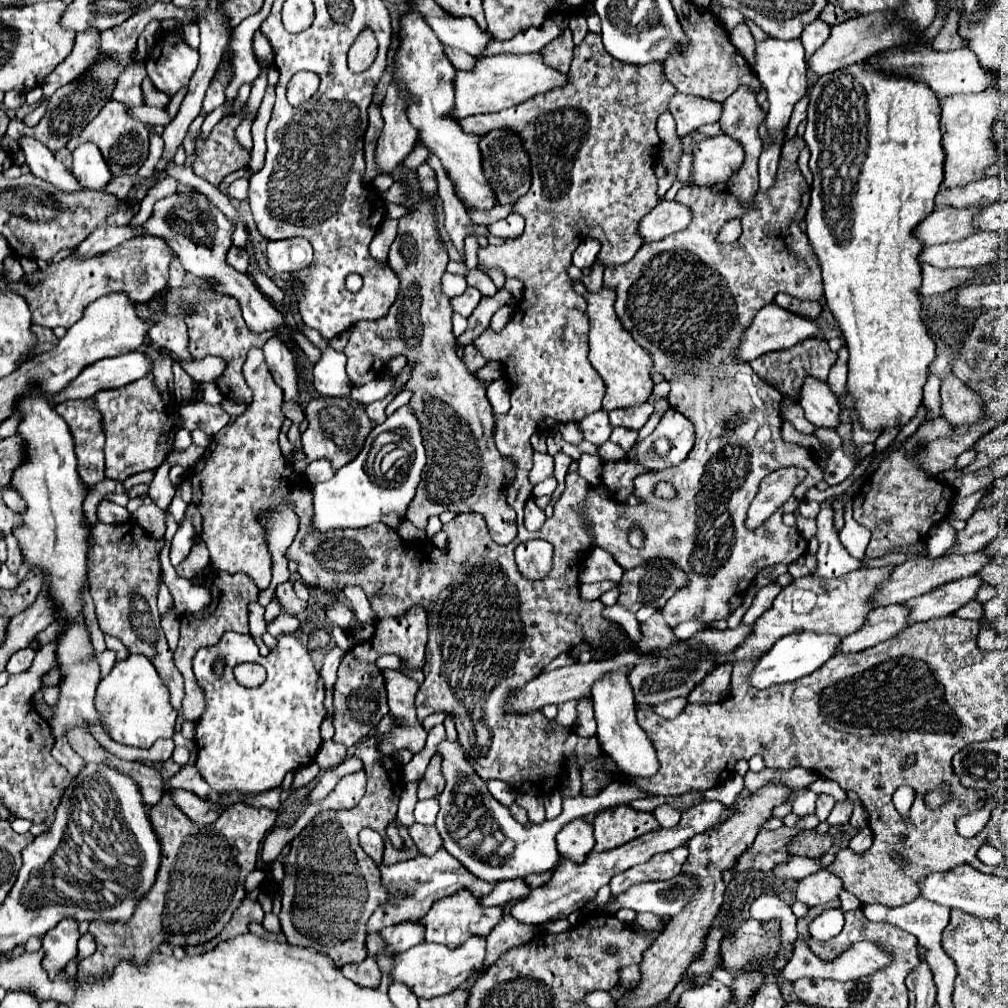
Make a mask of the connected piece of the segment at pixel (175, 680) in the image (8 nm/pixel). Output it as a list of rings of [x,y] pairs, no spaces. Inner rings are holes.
[[[127,520],[123,524],[95,524],[95,546],[91,546],[93,566],[91,566],[91,598],[95,602],[95,612],[99,628],[115,638],[119,638],[129,652],[147,654],[171,692],[171,706],[181,708],[185,688],[183,676],[173,664],[173,652],[163,636],[161,618],[157,612],[157,592],[159,592],[159,554],[165,546],[165,538],[155,540],[137,522]]]

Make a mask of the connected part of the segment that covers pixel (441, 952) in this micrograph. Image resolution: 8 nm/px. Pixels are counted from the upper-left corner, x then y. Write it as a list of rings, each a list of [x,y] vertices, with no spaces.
[[[471,936],[463,946],[455,948],[455,950],[449,950],[443,944],[421,942],[419,946],[413,946],[411,950],[397,956],[391,980],[407,984],[419,998],[435,998],[435,996],[443,996],[443,994],[451,994],[471,974],[483,970],[485,952],[487,952],[485,936]]]

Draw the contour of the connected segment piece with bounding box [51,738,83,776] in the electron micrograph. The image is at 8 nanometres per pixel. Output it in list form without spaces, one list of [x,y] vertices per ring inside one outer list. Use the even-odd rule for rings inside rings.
[[[59,738],[59,740],[55,742],[51,754],[53,754],[53,758],[55,758],[61,766],[65,766],[65,768],[69,770],[71,776],[77,774],[77,772],[81,770],[81,766],[83,766],[83,758],[71,748],[71,744],[69,744],[67,738]]]

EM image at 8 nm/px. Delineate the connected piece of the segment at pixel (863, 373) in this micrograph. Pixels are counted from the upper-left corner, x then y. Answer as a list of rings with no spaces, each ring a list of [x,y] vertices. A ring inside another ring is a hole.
[[[853,64],[847,68],[841,68],[833,74],[825,74],[817,78],[817,84],[811,94],[809,110],[807,110],[807,130],[803,134],[809,150],[811,150],[811,160],[809,168],[813,172],[813,188],[811,188],[811,204],[807,210],[807,236],[809,244],[813,248],[813,254],[819,262],[821,274],[823,274],[823,292],[829,302],[831,312],[837,314],[839,324],[843,328],[843,336],[849,346],[849,380],[847,380],[847,390],[853,398],[853,408],[857,412],[857,422],[873,432],[885,432],[889,428],[905,428],[911,418],[917,416],[919,406],[923,402],[923,386],[927,382],[929,368],[935,360],[935,340],[929,336],[927,326],[921,318],[921,250],[923,242],[915,236],[915,228],[919,226],[921,220],[927,218],[935,210],[935,196],[939,192],[939,184],[943,180],[945,153],[941,146],[941,132],[939,132],[939,98],[923,84],[915,80],[905,80],[897,76],[883,76],[871,70],[869,66]]]

